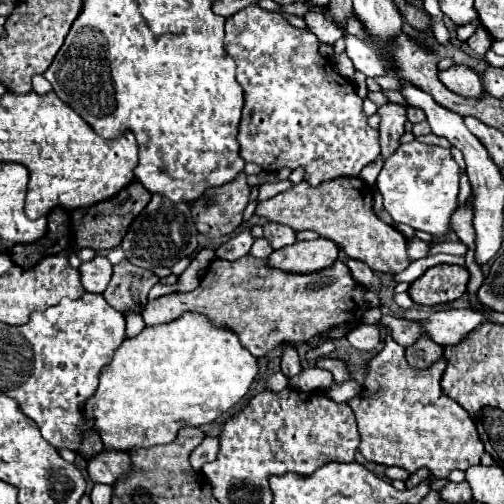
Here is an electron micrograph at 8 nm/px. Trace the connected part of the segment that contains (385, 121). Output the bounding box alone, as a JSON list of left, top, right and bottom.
[378,104,406,160]

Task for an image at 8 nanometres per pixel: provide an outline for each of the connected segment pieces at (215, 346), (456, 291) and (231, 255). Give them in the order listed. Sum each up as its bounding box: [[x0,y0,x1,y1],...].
[[84,314,258,450],[408,264,470,306],[216,230,254,260]]

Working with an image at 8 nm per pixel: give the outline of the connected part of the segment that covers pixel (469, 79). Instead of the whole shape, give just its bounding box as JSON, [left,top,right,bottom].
[438,66,484,98]

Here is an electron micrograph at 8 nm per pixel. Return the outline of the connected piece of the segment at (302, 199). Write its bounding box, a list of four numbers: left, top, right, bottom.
[256,178,412,272]

